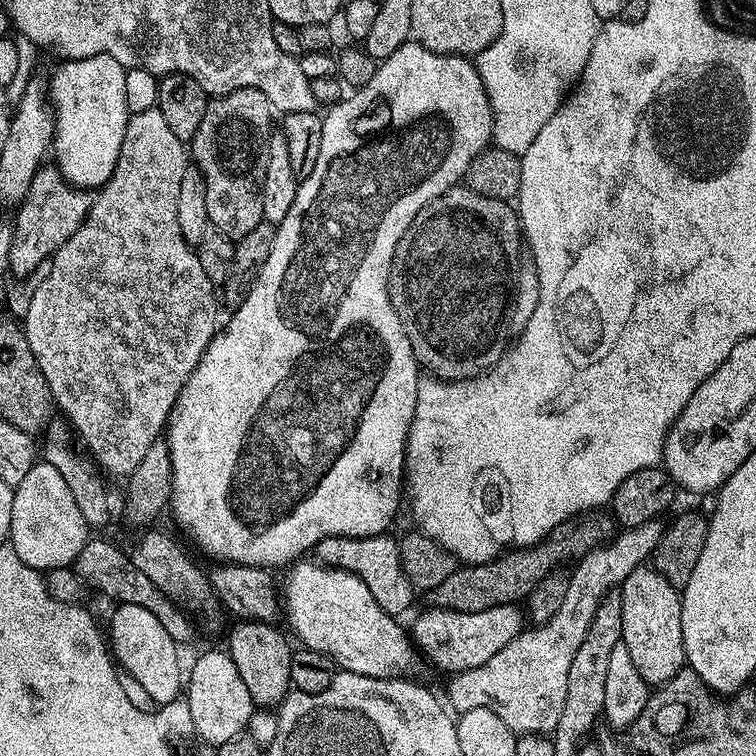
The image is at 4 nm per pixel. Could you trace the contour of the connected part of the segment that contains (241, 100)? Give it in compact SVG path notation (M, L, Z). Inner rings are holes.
M239 88L225 96L209 99L206 114L198 125L198 134L190 141L191 163L200 171L206 184L206 214L208 223L220 235L240 240L264 218L262 214L262 182L266 178L266 150L274 130L274 109L262 90Z

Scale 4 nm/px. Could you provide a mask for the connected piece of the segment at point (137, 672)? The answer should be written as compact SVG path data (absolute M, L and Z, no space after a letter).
M120 604L117 609L117 612L112 616L112 640L110 636L110 652L114 657L115 663L122 669L125 677L128 675L156 703L153 705L164 706L160 704L170 703L179 692L180 695L182 692L180 656L176 653L176 648L178 648L177 641L172 640L170 634L166 634L165 628L162 627L162 622L158 622L158 618L154 618L154 614L150 614L150 610L146 610L146 606Z

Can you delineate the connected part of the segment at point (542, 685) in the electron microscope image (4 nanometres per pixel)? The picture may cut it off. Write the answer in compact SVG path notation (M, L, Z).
M663 519L642 522L642 526L624 528L607 544L591 548L581 560L575 561L573 572L568 576L566 598L546 624L525 630L502 646L490 662L482 662L482 666L471 668L465 672L457 672L448 684L448 700L451 711L463 714L491 706L506 722L511 732L517 734L552 734L562 718L562 710L566 706L566 678L570 678L570 662L574 662L574 654L578 654L578 646L582 646L582 638L586 638L586 630L590 630L590 622L604 595L619 589L625 578L635 568L641 567L655 552L666 527Z

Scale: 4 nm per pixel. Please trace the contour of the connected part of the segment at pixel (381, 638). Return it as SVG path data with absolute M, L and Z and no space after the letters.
M312 558L297 559L291 568L284 588L282 584L282 612L288 615L291 635L296 635L303 647L326 654L337 669L346 672L379 680L407 673L404 671L412 664L413 641L406 635L405 625L403 628L397 617L386 614L374 602L362 578L341 568L326 568Z

